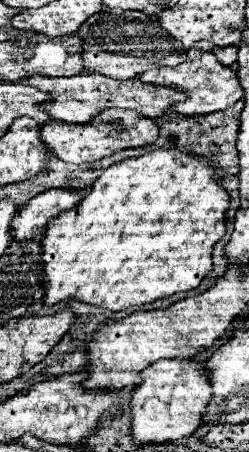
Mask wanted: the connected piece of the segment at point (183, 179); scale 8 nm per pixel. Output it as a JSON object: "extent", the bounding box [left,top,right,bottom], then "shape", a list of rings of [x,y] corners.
{"extent":[42,150,228,312],"shape":[[[154,150],[146,156],[140,158],[130,158],[124,160],[120,164],[110,166],[108,170],[102,172],[102,176],[92,184],[90,192],[78,202],[76,208],[66,210],[62,216],[56,216],[54,220],[50,220],[50,224],[46,224],[46,232],[42,238],[42,282],[44,282],[44,304],[46,306],[54,306],[66,298],[74,298],[104,310],[112,310],[112,312],[120,312],[124,308],[136,306],[136,304],[152,304],[160,298],[168,298],[176,292],[188,292],[200,286],[202,278],[212,270],[212,248],[214,244],[224,236],[226,232],[226,210],[228,210],[228,194],[224,188],[220,188],[220,178],[216,176],[216,168],[208,166],[206,160],[200,160],[196,156],[188,156],[182,154],[178,150]]]}

